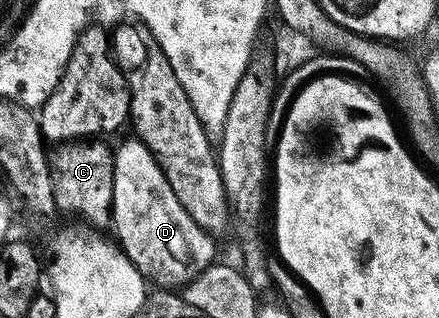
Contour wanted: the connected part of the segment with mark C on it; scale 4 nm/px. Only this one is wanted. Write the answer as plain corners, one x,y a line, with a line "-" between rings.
67,144
51,158
55,204
62,215
74,214
89,226
108,227
113,209
113,150
97,144

